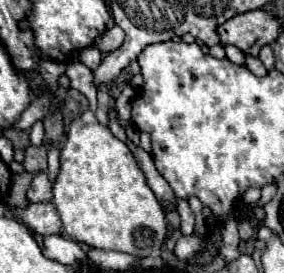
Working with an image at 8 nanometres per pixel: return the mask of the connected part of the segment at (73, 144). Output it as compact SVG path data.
M91 109L69 127L51 203L61 215L65 233L77 243L135 257L159 255L163 247L167 223L161 203L145 183L133 153L95 119Z

